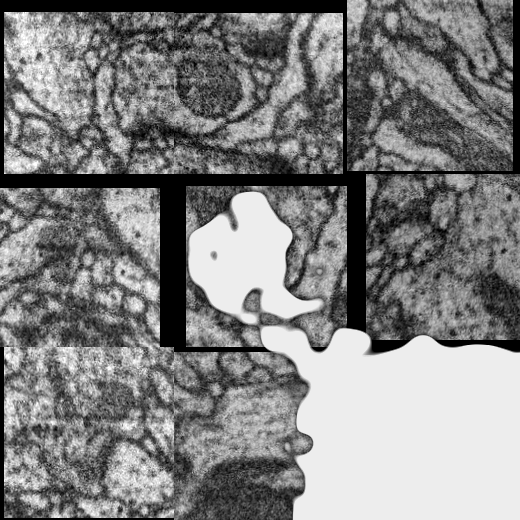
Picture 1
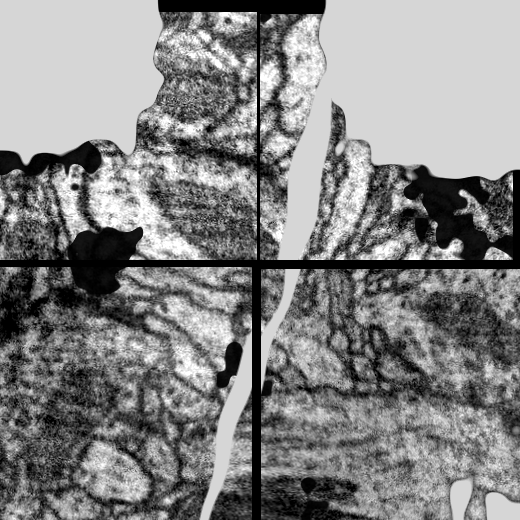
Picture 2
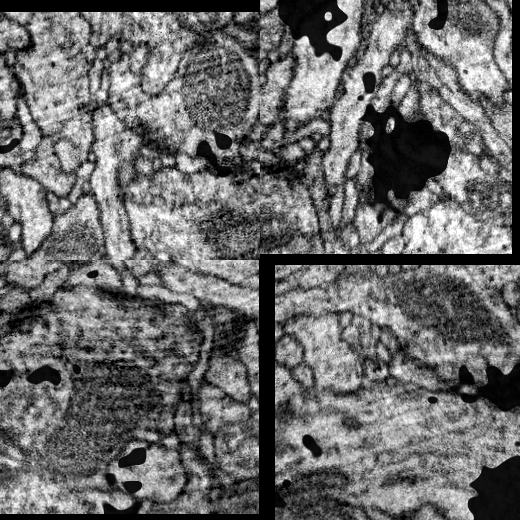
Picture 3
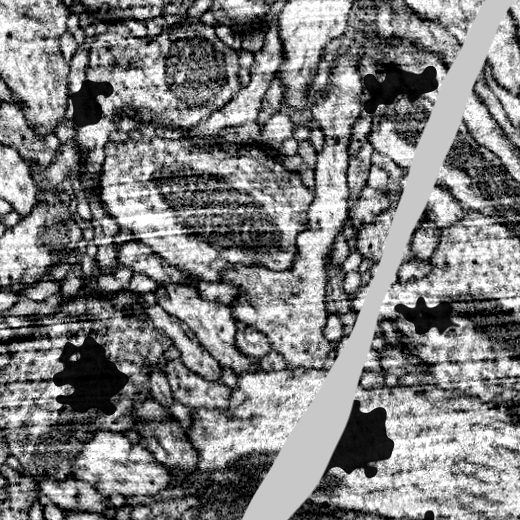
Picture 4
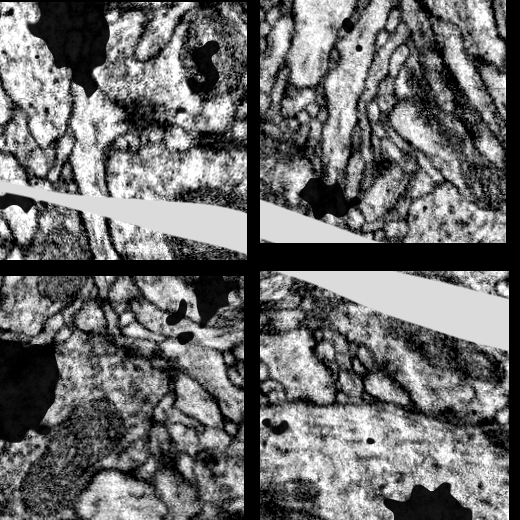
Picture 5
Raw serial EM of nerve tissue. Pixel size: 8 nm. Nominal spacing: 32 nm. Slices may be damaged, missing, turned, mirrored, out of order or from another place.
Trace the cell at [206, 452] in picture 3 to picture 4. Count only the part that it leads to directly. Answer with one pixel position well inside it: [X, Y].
[180, 412]

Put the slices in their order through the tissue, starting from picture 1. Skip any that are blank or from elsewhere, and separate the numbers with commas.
1, 4, 2, 5, 3

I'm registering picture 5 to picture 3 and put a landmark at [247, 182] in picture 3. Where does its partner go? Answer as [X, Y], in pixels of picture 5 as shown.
[238, 163]

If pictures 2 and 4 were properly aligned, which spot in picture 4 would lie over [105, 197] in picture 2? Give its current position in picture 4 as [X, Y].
[123, 189]

